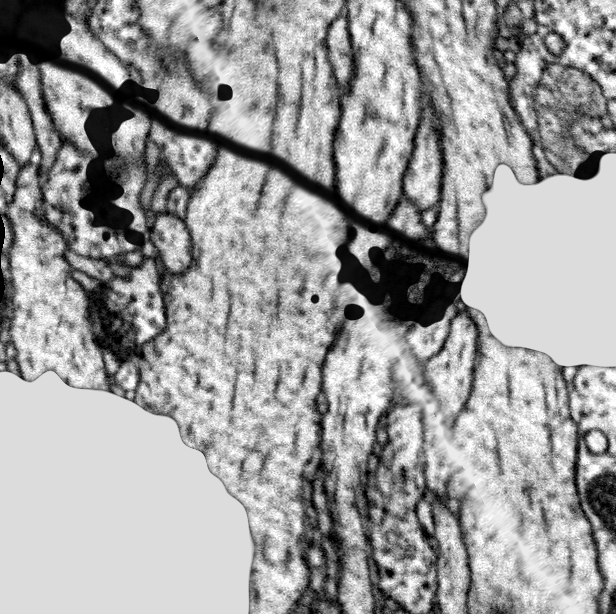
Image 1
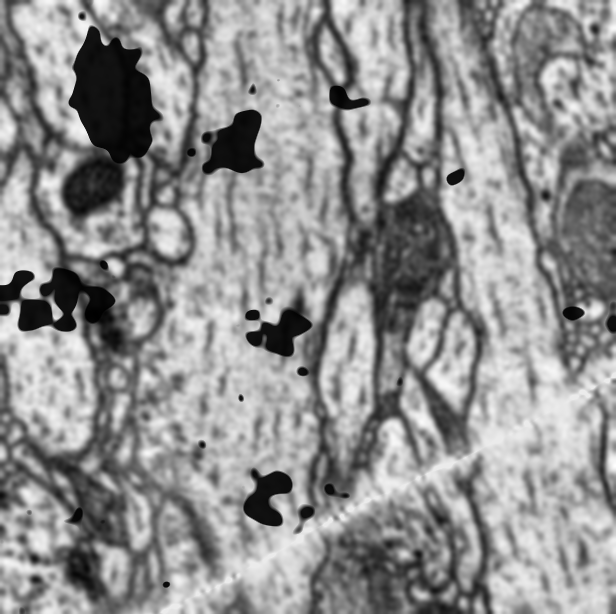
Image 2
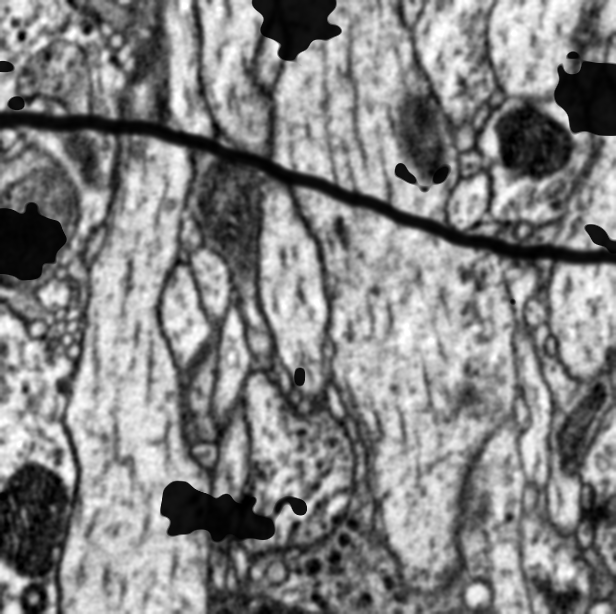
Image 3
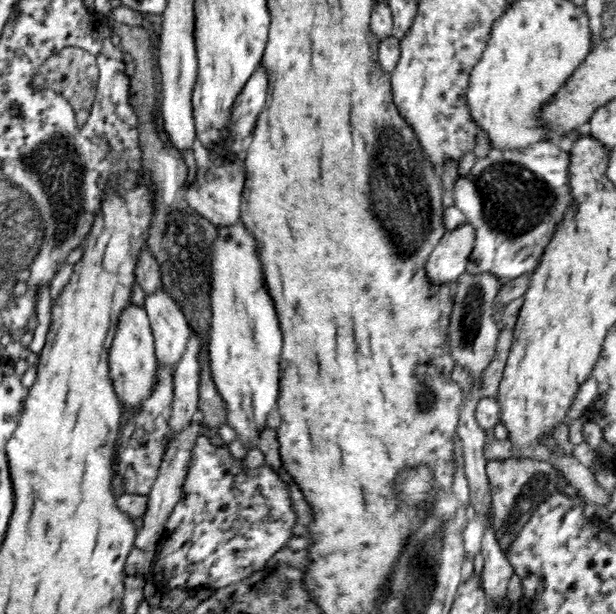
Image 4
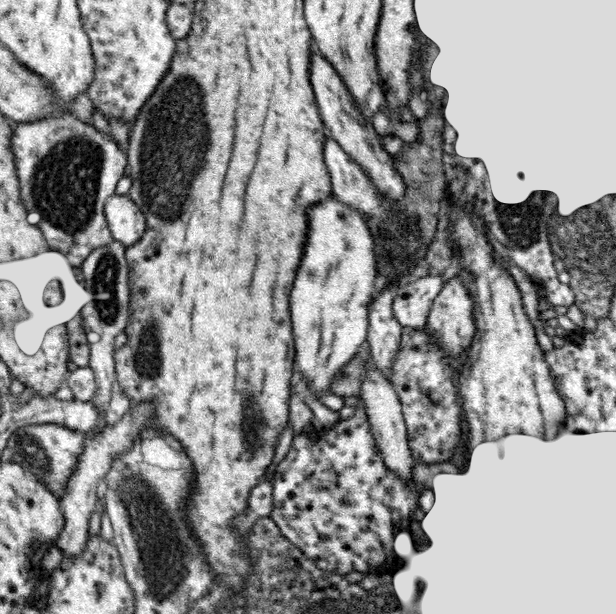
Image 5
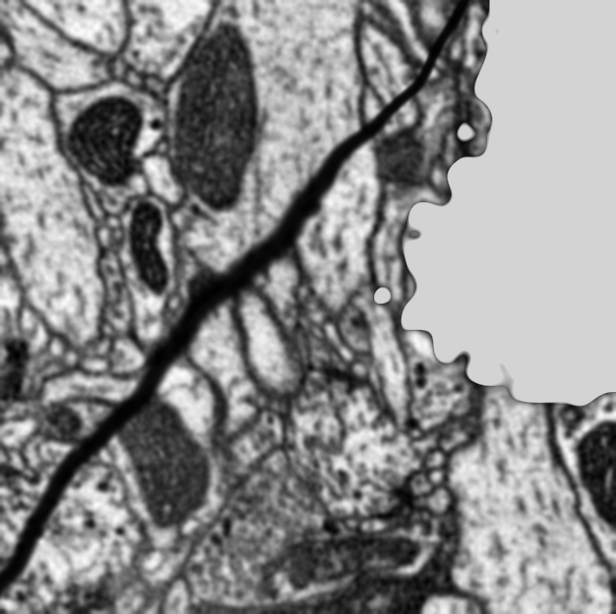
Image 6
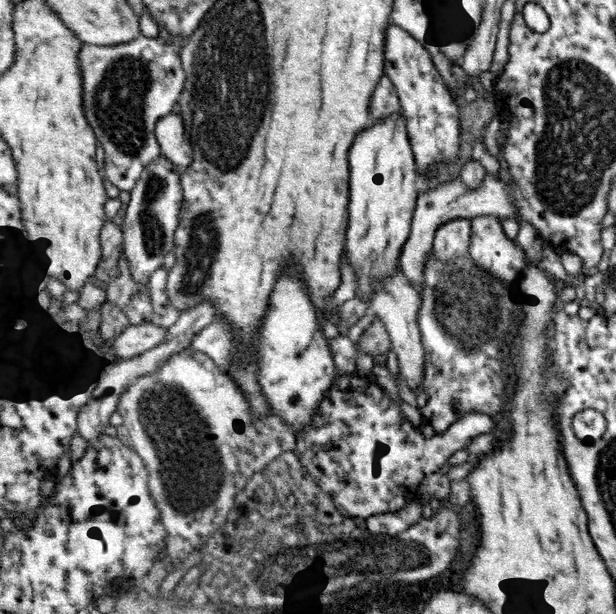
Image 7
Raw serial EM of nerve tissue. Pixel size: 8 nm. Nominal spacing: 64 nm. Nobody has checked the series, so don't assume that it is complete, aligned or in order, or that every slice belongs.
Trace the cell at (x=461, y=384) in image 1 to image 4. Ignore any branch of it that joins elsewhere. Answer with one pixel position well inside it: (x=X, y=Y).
(x=131, y=365)

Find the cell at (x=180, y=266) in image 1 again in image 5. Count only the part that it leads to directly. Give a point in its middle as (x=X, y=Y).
(x=127, y=223)

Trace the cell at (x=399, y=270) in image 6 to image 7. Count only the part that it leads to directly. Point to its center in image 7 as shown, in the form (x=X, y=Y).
(x=572, y=103)

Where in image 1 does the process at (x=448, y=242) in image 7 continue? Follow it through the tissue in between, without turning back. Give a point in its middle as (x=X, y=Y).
(x=429, y=334)

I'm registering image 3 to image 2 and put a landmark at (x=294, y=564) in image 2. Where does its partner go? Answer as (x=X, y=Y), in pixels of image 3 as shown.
(x=408, y=544)

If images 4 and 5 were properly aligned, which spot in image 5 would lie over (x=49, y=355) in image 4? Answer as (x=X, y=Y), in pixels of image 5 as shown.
(x=530, y=330)

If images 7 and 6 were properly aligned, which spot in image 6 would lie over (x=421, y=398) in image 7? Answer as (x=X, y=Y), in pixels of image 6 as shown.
(x=401, y=401)

